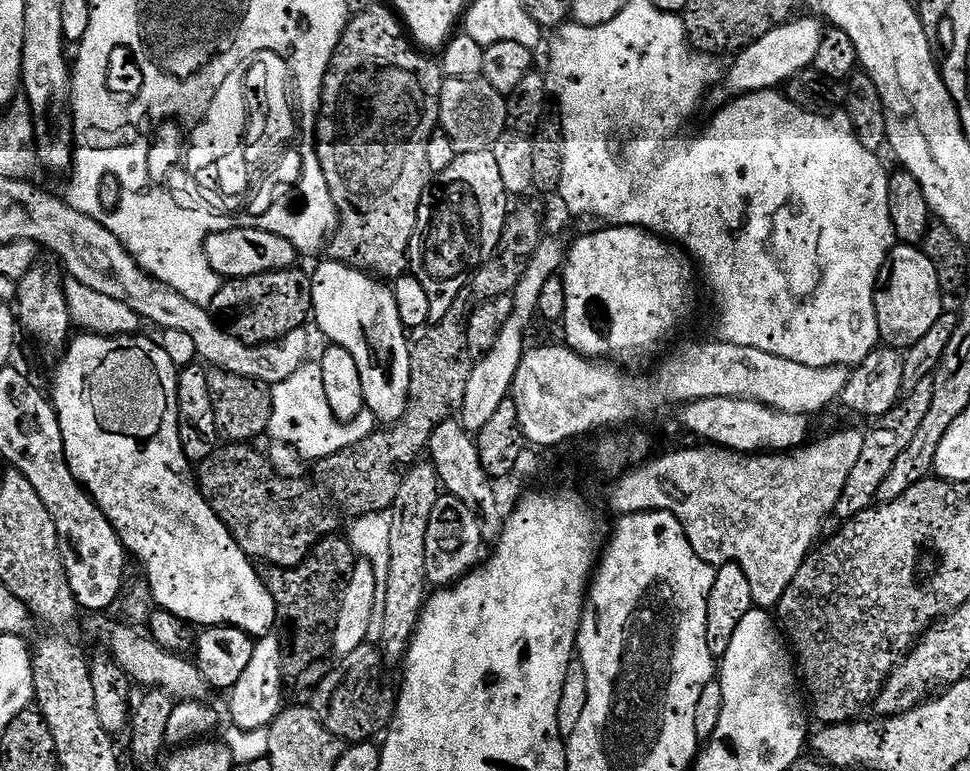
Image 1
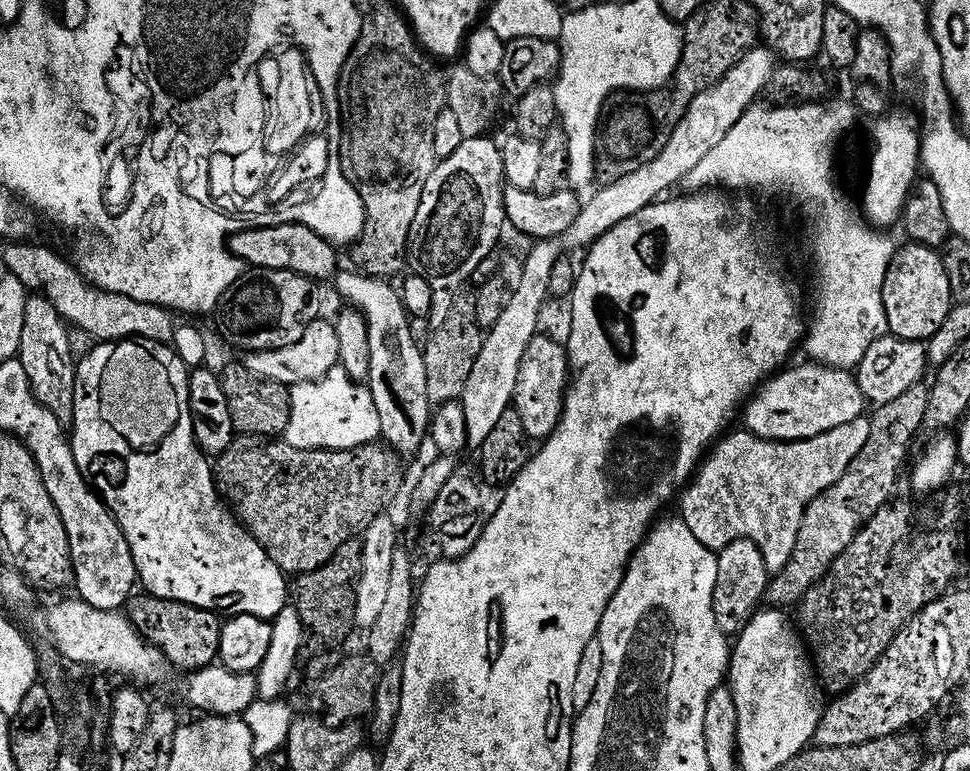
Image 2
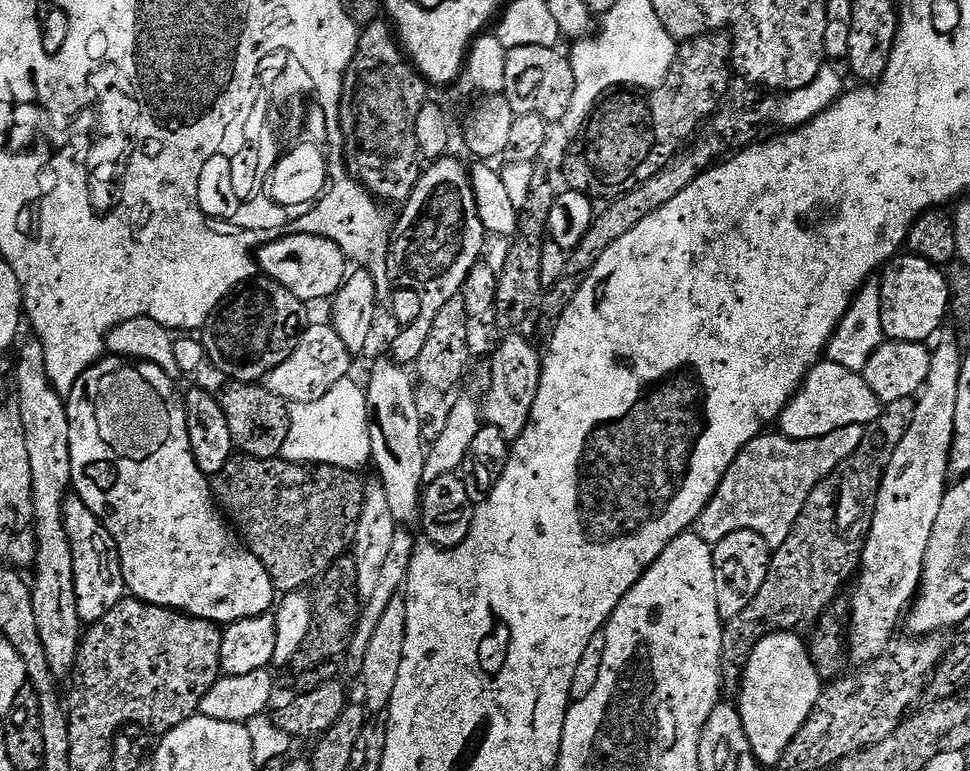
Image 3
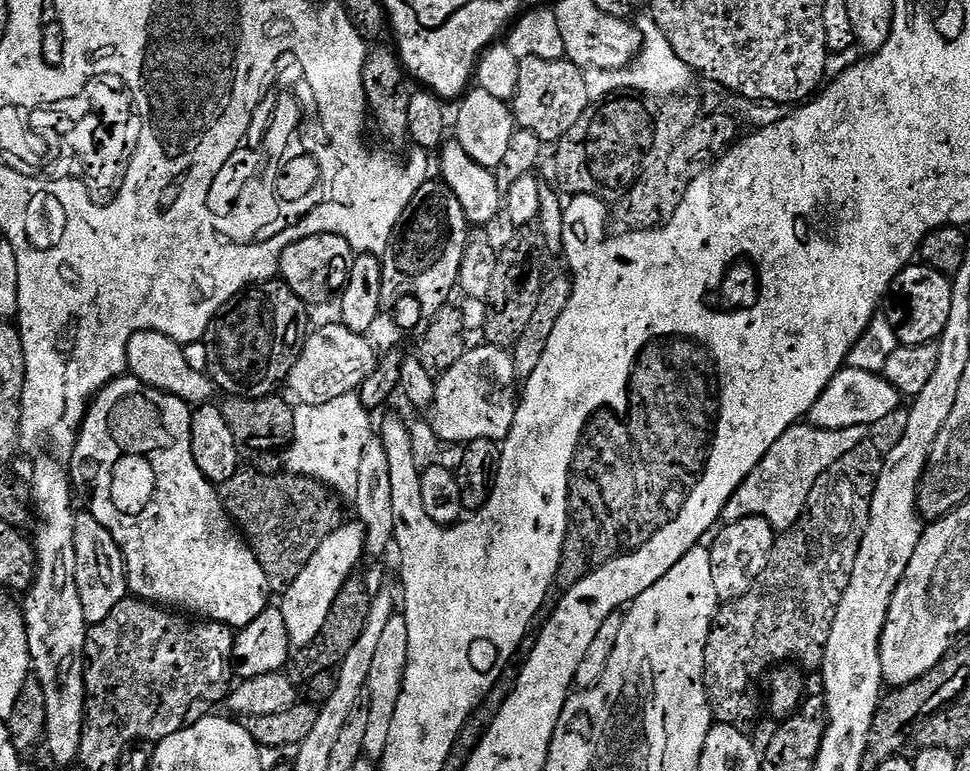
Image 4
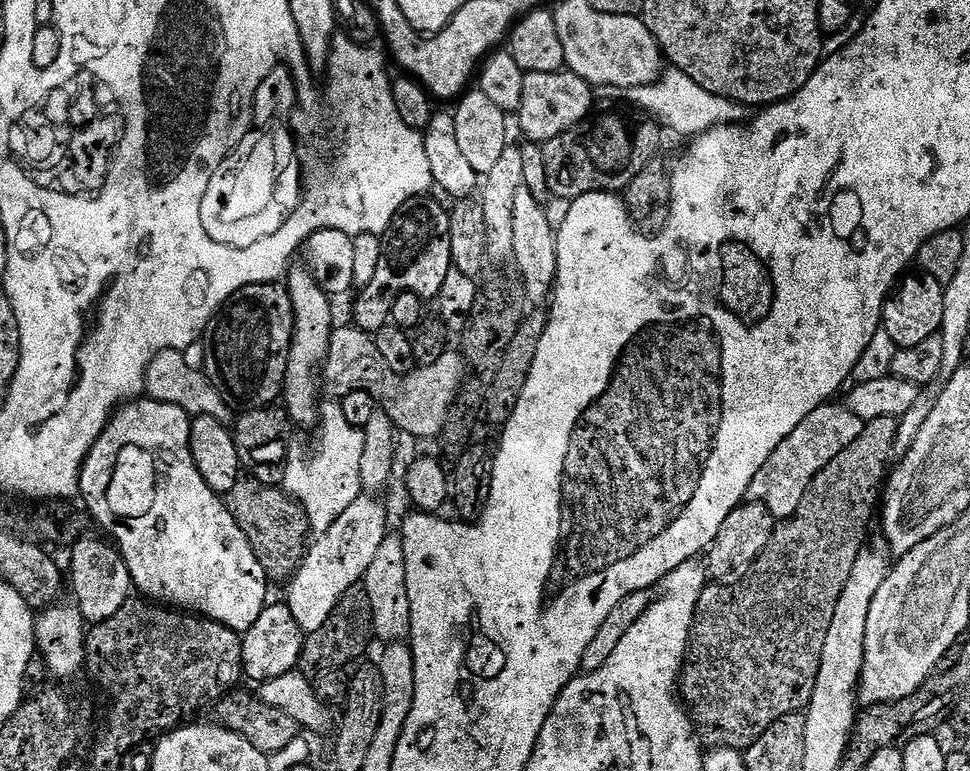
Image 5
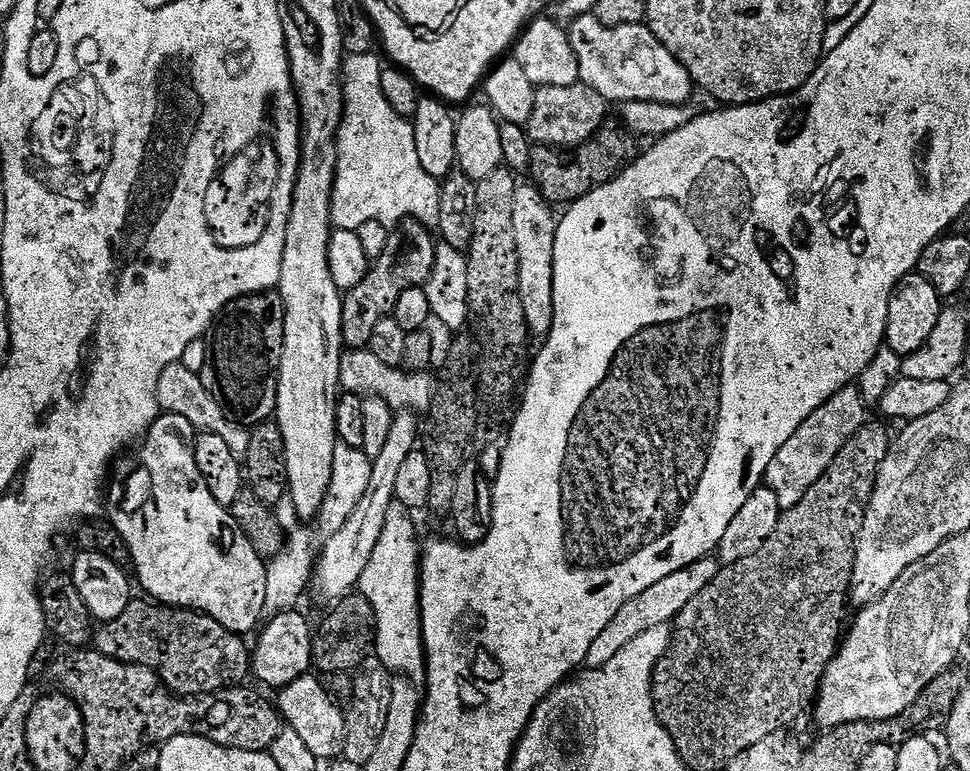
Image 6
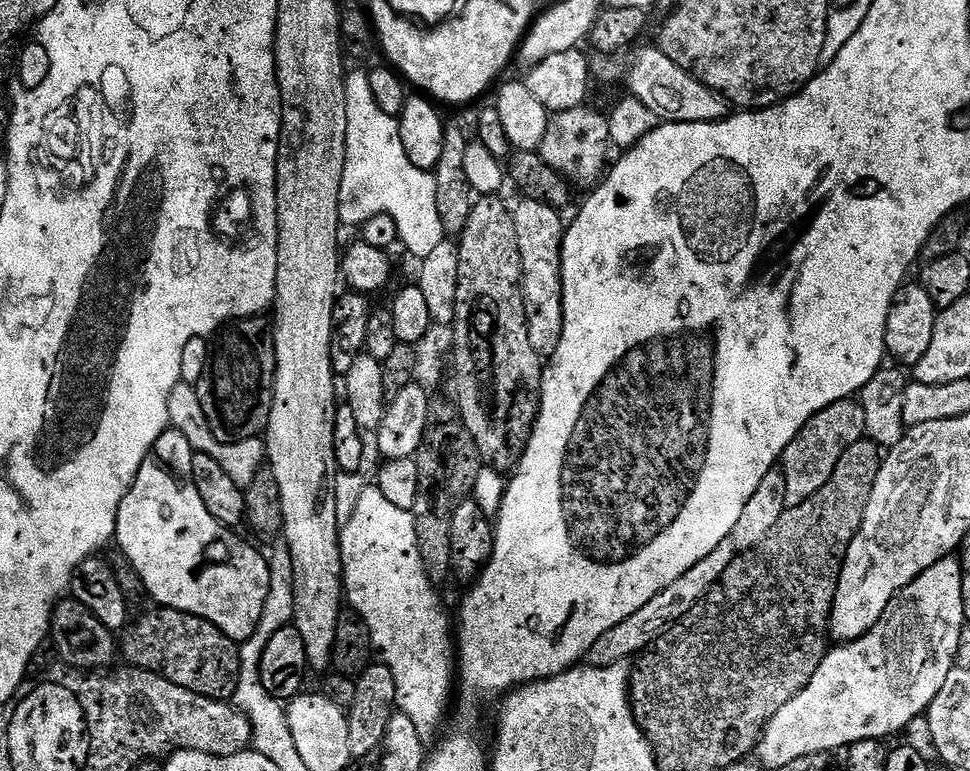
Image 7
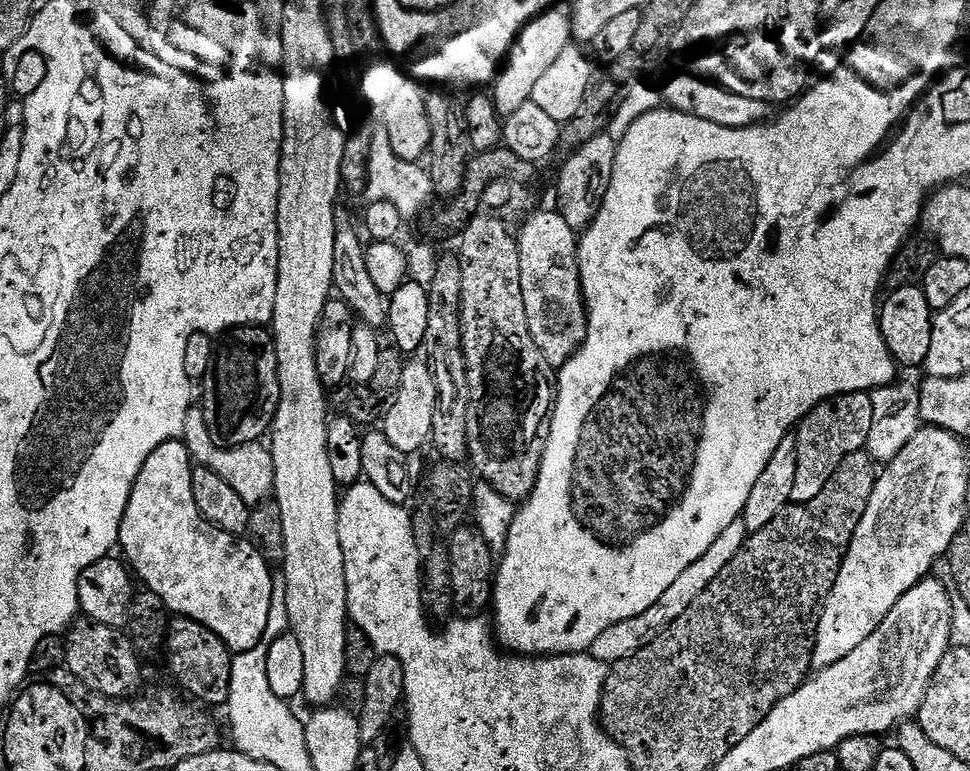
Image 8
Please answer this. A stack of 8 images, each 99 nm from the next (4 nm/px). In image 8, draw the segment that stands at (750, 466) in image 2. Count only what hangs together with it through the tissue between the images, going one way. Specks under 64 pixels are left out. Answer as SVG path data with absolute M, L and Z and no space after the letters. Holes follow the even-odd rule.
M847 392L835 396L822 401L814 411L808 413L800 421L795 433L798 446L798 475L794 478L791 503L805 504L810 502L810 498L818 498L826 482L834 478L838 466L842 466L842 462L850 458L850 454L867 449L873 426L874 406L871 395L867 392Z

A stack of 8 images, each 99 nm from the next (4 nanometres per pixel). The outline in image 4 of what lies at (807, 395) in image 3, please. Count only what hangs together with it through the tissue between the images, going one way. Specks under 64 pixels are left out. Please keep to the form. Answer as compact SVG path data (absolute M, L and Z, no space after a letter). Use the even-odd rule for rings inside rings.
M847 366L825 386L810 411L810 420L815 427L826 430L843 428L867 428L869 424L886 418L886 414L901 407L902 397L894 385L883 375Z

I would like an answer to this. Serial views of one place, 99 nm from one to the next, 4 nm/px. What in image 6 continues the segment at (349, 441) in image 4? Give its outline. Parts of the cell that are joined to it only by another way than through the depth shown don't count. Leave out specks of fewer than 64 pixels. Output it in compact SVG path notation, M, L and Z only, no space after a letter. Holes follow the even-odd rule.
M343 444L337 445L334 456L334 470L331 471L331 482L328 487L327 498L320 507L316 517L318 528L311 529L311 525L300 524L291 496L285 494L274 506L279 525L285 532L284 548L278 555L271 557L267 563L266 601L263 606L265 617L271 618L280 612L291 611L297 607L296 602L303 596L307 586L313 581L315 563L318 559L319 544L322 537L334 535L345 525L354 512L354 507L362 500L366 489L370 486L372 460L363 449L356 449Z

